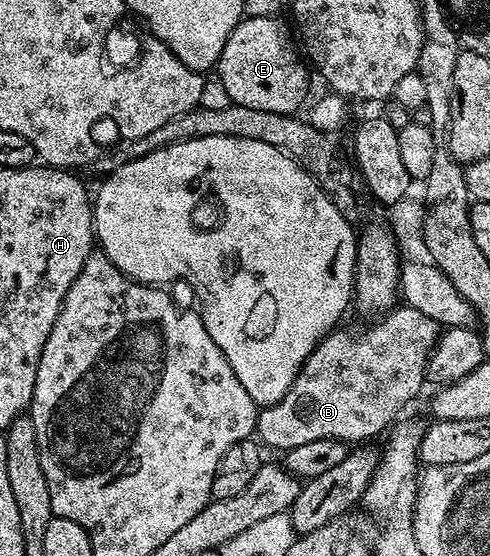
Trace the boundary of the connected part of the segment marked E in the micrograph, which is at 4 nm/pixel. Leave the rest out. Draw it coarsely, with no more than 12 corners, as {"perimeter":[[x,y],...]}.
{"perimeter":[[245,17],[214,71],[231,102],[291,115],[310,67],[279,18]]}

